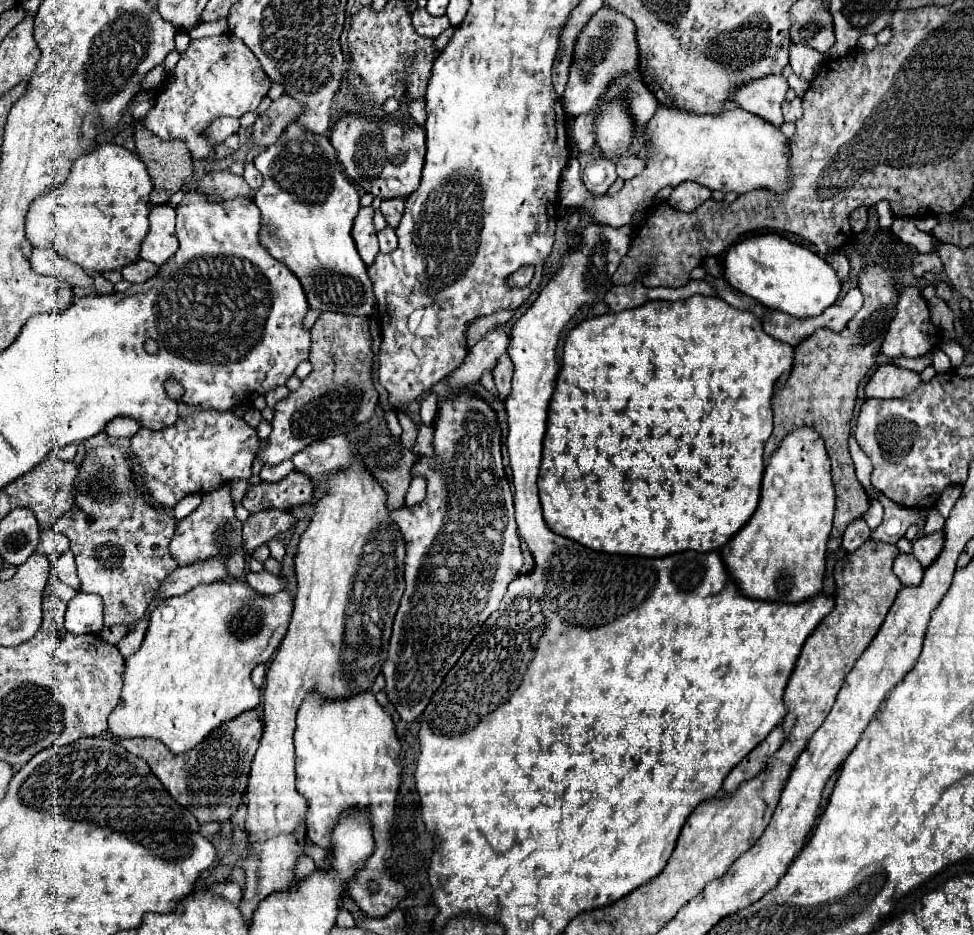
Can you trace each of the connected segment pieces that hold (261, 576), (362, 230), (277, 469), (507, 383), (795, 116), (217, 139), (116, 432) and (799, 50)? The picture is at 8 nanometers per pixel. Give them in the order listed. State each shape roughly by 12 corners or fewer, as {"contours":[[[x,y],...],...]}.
{"contours":[[[269,572],[245,576],[257,594],[275,594],[285,588],[283,578]],[[359,210],[353,240],[361,260],[369,266],[377,252],[375,210]],[[281,462],[279,466],[265,464],[260,471],[264,482],[283,480],[293,472],[293,462]],[[507,354],[493,374],[501,400],[511,394],[513,364]],[[801,98],[783,104],[785,122],[801,118]],[[215,118],[205,138],[223,144],[237,132],[237,118]],[[119,416],[107,424],[105,434],[131,438],[141,424]],[[791,44],[789,64],[811,82],[825,56],[803,44]]]}

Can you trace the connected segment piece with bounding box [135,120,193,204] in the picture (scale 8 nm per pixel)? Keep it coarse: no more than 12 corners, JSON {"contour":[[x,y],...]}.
{"contour":[[135,126],[137,156],[153,180],[151,204],[165,204],[193,178],[183,140]]}

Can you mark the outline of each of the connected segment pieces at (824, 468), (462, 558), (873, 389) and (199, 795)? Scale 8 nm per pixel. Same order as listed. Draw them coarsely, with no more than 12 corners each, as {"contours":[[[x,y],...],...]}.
{"contours":[[[799,428],[757,510],[719,550],[739,592],[801,604],[823,588],[835,490]],[[443,400],[425,500],[391,512],[405,588],[385,686],[405,722],[523,552],[495,412]],[[883,364],[867,382],[867,398],[903,398],[917,372]],[[247,710],[187,754],[119,740],[201,824],[233,818],[263,726]]]}

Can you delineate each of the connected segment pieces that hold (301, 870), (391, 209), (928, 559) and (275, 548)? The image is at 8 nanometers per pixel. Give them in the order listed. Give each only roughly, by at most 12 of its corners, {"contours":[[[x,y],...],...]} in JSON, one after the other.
{"contours":[[[303,856],[295,866],[295,876],[305,878],[315,870],[315,862]],[[391,198],[381,202],[387,224],[397,228],[405,200]],[[943,530],[921,536],[913,556],[929,568],[943,548]],[[275,536],[267,542],[271,556],[283,562],[285,544]]]}

